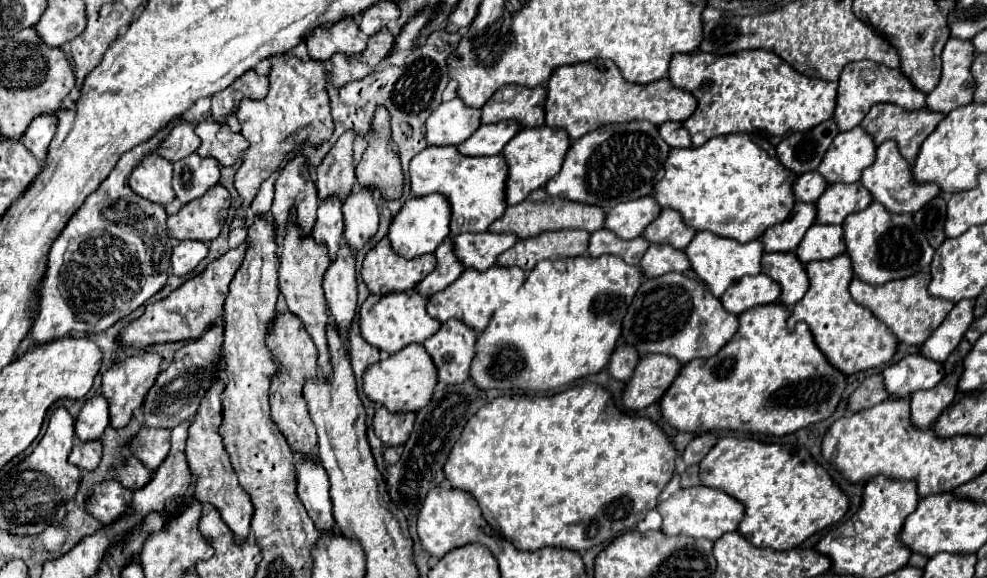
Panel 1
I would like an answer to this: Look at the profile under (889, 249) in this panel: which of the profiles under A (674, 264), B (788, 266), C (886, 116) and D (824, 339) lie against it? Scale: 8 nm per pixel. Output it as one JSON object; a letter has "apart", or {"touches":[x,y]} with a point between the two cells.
{"A":"apart","B":"apart","C":"apart","D":{"touches":[850,264]}}

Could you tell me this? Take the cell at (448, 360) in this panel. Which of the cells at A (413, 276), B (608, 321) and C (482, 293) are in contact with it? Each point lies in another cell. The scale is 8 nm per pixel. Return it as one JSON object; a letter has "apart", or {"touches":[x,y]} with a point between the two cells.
{"A":"apart","B":{"touches":[472,357]},"C":{"touches":[463,323]}}

